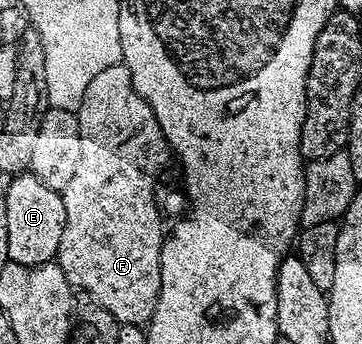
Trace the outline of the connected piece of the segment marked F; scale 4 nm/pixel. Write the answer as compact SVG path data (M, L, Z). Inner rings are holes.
M121 64L112 68L104 68L104 72L96 75L96 80L88 84L84 92L84 100L76 111L78 123L80 124L80 165L68 183L68 188L61 191L64 200L64 212L66 223L64 224L64 236L60 236L60 248L58 249L58 267L64 272L64 276L70 281L75 291L90 294L90 302L95 306L102 306L110 313L119 324L123 326L145 327L149 323L152 312L156 312L156 300L160 296L160 252L162 251L162 239L164 237L164 226L162 230L162 218L158 215L159 199L154 196L154 182L157 180L160 168L165 167L172 158L170 145L166 143L164 132L152 112L152 108L132 88L132 76L128 68Z

